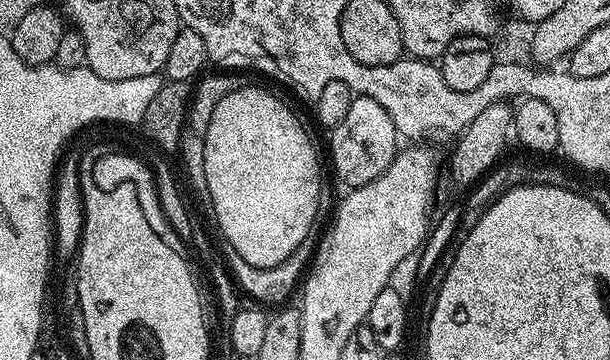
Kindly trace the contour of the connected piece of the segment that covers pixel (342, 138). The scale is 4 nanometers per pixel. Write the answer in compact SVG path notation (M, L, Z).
M355 95L349 105L349 113L330 132L331 163L335 166L335 175L344 183L344 188L360 187L377 177L381 177L395 160L397 132L389 113L364 95Z

